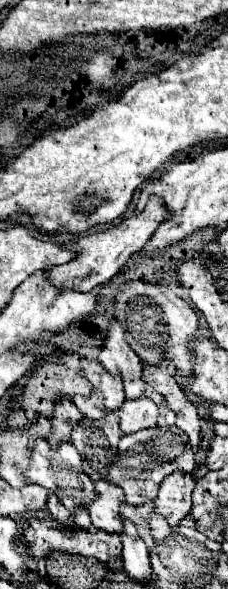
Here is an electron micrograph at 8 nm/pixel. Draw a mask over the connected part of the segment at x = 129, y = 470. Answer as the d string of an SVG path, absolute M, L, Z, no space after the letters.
M144 428L134 434L124 434L116 446L116 460L110 466L106 476L108 482L120 486L124 490L128 504L144 504L152 502L154 494L158 492L158 482L170 474L170 470L194 470L194 460L180 460L186 454L190 442L186 434L178 428Z

